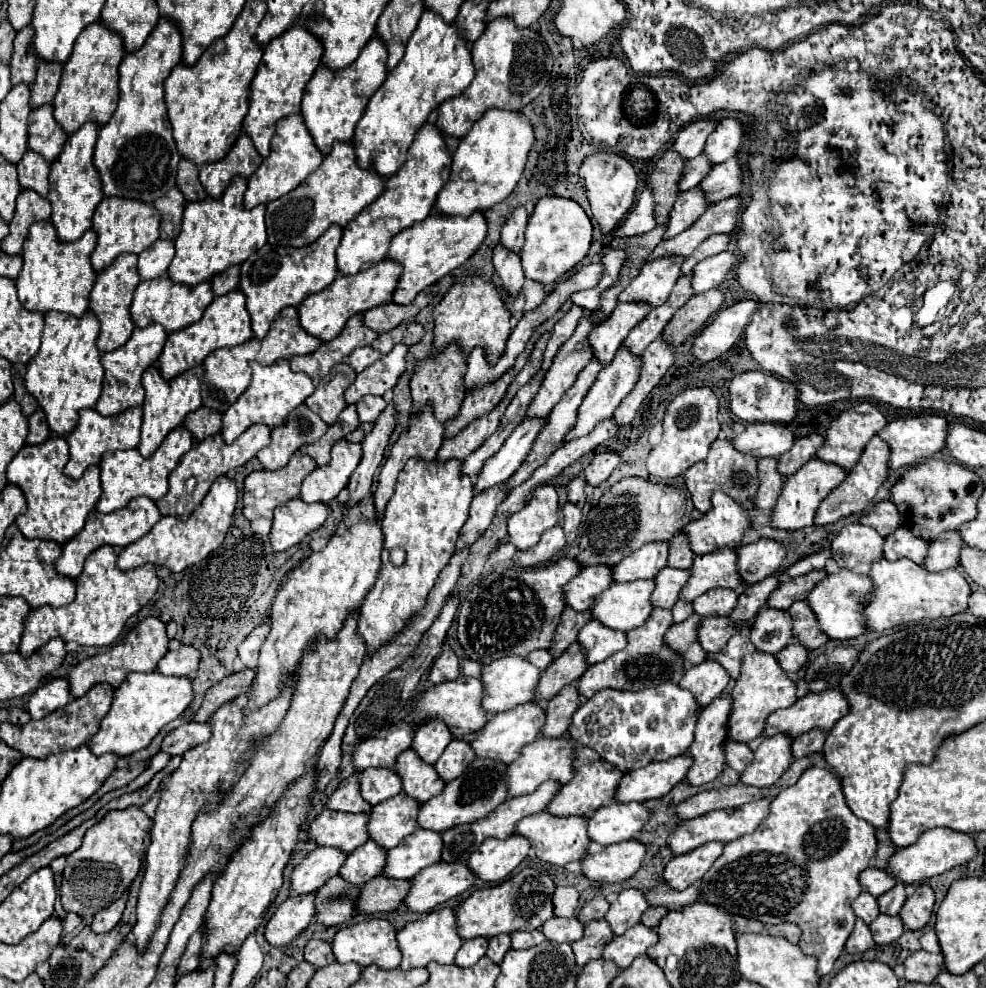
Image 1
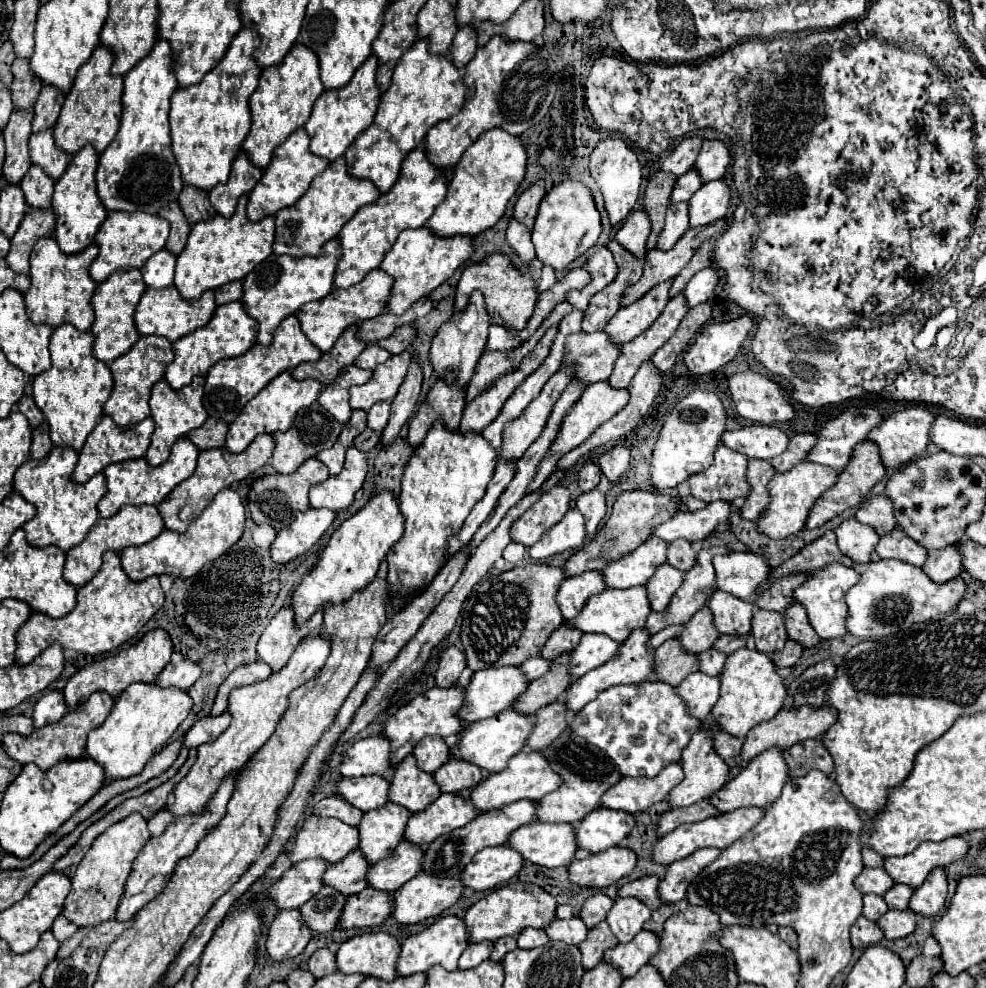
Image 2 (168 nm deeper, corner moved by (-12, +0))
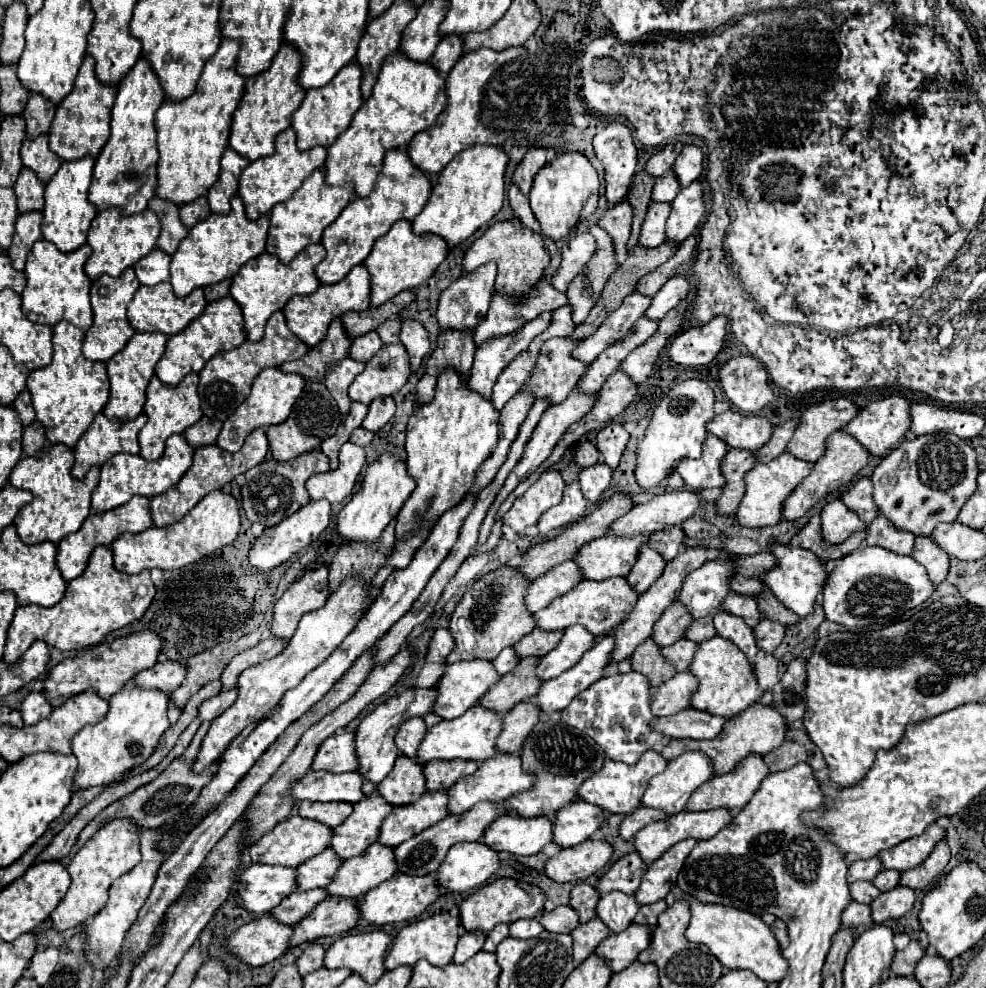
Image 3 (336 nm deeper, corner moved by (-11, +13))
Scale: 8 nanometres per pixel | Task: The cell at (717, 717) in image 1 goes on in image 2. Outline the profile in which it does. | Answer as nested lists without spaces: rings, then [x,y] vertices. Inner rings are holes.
[[[710,729],[696,731],[694,737],[690,739],[690,743],[688,743],[688,745],[684,747],[684,751],[682,751],[680,765],[682,765],[682,769],[684,769],[684,781],[668,793],[668,803],[670,803],[670,807],[690,807],[690,805],[694,805],[694,803],[710,797],[712,793],[716,793],[718,789],[722,789],[722,785],[726,783],[728,765],[722,761],[722,757],[718,757],[718,755],[714,753],[714,747],[712,747],[712,741],[710,741],[708,731],[710,731]]]

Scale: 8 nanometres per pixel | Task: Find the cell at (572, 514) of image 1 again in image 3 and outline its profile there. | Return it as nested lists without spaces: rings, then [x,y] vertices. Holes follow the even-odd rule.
[[[601,462],[581,470],[581,476],[579,476],[581,492],[591,504],[599,502],[601,494],[609,486],[609,482],[611,482],[611,468],[607,464],[601,464]]]

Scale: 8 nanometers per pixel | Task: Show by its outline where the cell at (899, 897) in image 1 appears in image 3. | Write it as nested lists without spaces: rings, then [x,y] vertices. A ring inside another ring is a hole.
[[[881,870],[881,872],[877,874],[877,878],[873,880],[873,884],[875,884],[881,892],[885,892],[885,890],[897,888],[897,886],[899,886],[899,878],[901,878],[901,874],[899,874],[897,870]]]

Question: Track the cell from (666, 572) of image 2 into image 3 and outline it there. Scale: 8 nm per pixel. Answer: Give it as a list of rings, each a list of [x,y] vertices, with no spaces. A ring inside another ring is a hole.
[[[643,546],[639,552],[639,560],[637,564],[631,568],[627,580],[629,584],[641,594],[647,592],[651,588],[651,584],[655,584],[655,580],[659,580],[661,572],[665,570],[665,560],[659,552],[653,552],[651,548]]]

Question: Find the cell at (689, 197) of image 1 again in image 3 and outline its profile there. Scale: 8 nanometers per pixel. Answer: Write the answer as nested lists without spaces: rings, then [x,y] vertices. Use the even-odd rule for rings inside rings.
[[[651,204],[641,228],[639,244],[647,248],[655,248],[665,242],[665,220],[669,218],[671,204]]]

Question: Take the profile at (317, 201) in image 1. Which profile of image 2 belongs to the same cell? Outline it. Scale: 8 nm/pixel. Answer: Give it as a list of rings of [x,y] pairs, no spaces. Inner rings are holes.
[[[340,157],[338,161],[332,161],[322,175],[314,177],[310,189],[304,193],[302,199],[298,199],[292,207],[286,207],[276,213],[276,241],[274,241],[274,255],[290,255],[290,257],[314,257],[320,253],[322,245],[336,237],[336,233],[342,229],[354,213],[374,203],[380,197],[378,189],[372,181],[350,177],[346,171],[346,161]]]

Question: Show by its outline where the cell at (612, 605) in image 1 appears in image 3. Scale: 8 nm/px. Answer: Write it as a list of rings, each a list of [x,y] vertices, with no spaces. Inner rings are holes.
[[[607,578],[599,582],[583,580],[571,592],[553,600],[553,604],[543,608],[541,612],[535,612],[535,620],[537,626],[543,630],[561,630],[573,624],[581,624],[589,628],[589,632],[593,632],[597,638],[601,638],[611,634],[613,628],[617,628],[617,624],[625,622],[625,616],[629,616],[629,612],[633,610],[637,596],[639,594],[635,592],[635,588],[631,588],[631,584],[625,578]]]

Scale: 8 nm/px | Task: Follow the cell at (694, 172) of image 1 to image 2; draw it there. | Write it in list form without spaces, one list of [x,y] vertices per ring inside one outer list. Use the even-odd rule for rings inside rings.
[[[690,169],[690,173],[684,173],[682,177],[676,179],[676,185],[672,189],[670,201],[678,203],[678,201],[688,201],[698,189],[700,189],[700,177],[698,173],[694,173],[694,169]]]

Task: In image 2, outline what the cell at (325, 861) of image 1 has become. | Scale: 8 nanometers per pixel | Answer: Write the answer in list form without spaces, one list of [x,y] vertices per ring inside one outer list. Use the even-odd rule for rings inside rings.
[[[300,861],[282,875],[266,895],[278,909],[302,907],[322,887],[322,873],[328,869],[326,861]]]

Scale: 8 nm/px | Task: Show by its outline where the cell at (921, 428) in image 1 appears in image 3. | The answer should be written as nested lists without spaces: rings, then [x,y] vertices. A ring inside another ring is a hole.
[[[889,396],[883,400],[869,402],[865,408],[861,408],[855,420],[851,420],[851,424],[845,426],[845,432],[855,436],[873,456],[885,456],[889,450],[897,448],[905,440],[911,424],[909,408],[911,408],[911,400],[907,400],[905,396]]]

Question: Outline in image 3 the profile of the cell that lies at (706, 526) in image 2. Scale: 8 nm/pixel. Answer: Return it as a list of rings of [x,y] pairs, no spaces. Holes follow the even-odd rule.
[[[675,490],[655,496],[647,504],[635,506],[631,512],[613,522],[613,534],[635,536],[653,534],[665,526],[681,526],[699,508],[699,494],[689,490]]]

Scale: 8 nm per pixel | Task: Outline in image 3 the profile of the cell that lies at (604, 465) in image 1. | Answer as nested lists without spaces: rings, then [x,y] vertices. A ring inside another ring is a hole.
[[[621,424],[607,426],[597,434],[597,448],[603,454],[603,460],[609,468],[617,468],[627,442],[629,442],[629,434]]]

